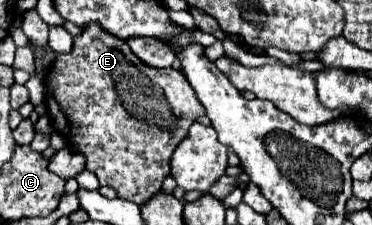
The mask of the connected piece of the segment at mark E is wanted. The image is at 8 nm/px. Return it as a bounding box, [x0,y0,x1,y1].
[45,23,205,205]

